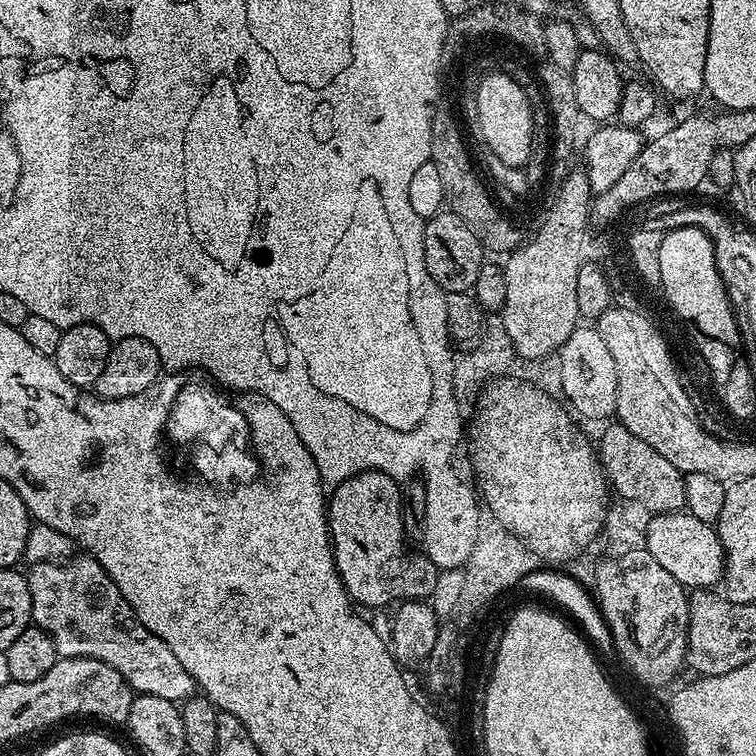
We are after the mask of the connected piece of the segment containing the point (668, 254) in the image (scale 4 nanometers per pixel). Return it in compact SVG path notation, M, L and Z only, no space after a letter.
M677 226L662 236L661 240L658 267L662 270L660 280L671 311L681 321L689 320L696 327L697 333L717 339L725 346L739 345L742 340L740 327L736 325L728 291L724 289L724 283L718 274L712 239L695 226Z

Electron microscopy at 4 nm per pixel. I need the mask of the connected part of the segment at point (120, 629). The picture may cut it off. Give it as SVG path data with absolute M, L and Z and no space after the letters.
M87 554L79 555L73 562L65 563L65 572L59 559L31 565L36 576L52 575L45 584L32 588L31 623L50 634L57 657L94 658L106 662L106 666L114 666L137 693L161 696L173 702L187 700L197 691L196 679L174 658L162 638L150 634L146 626L138 622L130 602L122 598L122 590L114 586L101 564Z

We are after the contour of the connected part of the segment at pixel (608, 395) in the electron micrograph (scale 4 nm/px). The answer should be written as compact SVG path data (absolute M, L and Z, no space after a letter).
M577 326L566 338L563 353L564 387L576 403L578 414L585 421L607 421L615 413L618 402L618 370L602 334L595 326Z

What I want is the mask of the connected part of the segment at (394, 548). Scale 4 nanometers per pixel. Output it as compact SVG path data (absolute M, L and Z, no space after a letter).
M360 472L357 476L351 476L350 479L344 480L341 484L335 485L331 489L330 499L326 504L326 511L328 514L328 531L332 538L332 550L336 557L336 569L338 574L342 578L344 583L344 588L348 591L348 596L357 605L365 604L368 608L380 608L383 604L395 605L397 602L403 602L406 600L418 600L426 597L426 585L428 579L432 576L430 574L431 562L428 560L427 556L423 554L417 554L417 556L411 556L410 553L404 549L406 546L405 534L403 532L402 524L402 510L400 509L402 497L402 488L397 481L390 479L386 474L381 472Z

